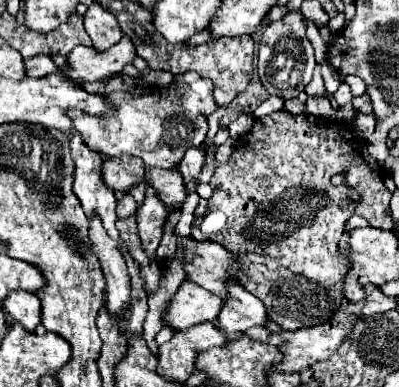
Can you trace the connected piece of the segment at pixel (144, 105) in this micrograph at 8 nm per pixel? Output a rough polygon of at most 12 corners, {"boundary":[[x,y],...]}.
{"boundary":[[194,72],[142,96],[114,92],[114,116],[68,110],[90,150],[178,168],[206,142],[214,100]]}

